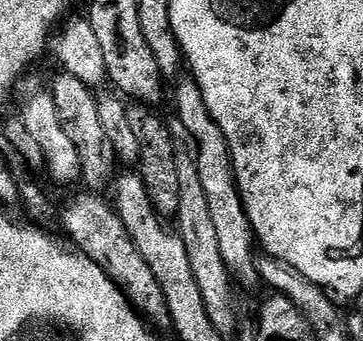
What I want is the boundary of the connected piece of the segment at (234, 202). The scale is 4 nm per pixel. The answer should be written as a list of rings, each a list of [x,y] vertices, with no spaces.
[[[184,77],[175,84],[176,111],[175,118],[186,125],[186,130],[197,142],[198,176],[202,181],[202,188],[210,204],[210,213],[214,220],[218,236],[218,246],[222,252],[222,261],[226,261],[226,269],[232,274],[237,284],[245,283],[252,287],[261,282],[258,270],[258,240],[254,229],[250,225],[250,217],[246,213],[246,205],[240,196],[240,189],[236,184],[234,161],[230,153],[230,145],[218,129],[214,117],[210,117],[210,109],[206,109],[206,101],[202,97],[202,89],[196,84],[195,78]]]

